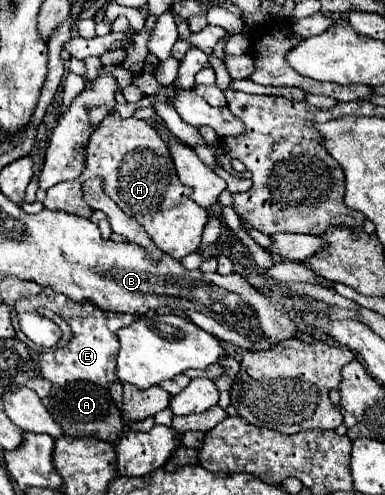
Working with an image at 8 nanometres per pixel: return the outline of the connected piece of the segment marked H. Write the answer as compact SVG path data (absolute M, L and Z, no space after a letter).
M97 128L91 134L89 144L85 148L85 170L81 172L81 176L77 180L67 180L63 184L55 184L53 188L49 188L47 190L47 198L43 200L45 208L49 208L49 210L65 210L65 212L70 214L90 218L94 210L83 200L83 183L87 182L89 178L101 178L105 194L121 210L125 210L127 216L133 216L145 228L145 232L151 236L151 240L163 252L167 252L171 258L181 260L183 256L187 256L187 254L191 254L191 252L195 252L199 248L199 244L201 244L201 232L203 232L203 226L207 222L207 210L203 210L201 206L193 204L193 200L189 200L191 188L185 186L179 180L167 142L161 140L161 136L157 136L155 132L119 134L119 136L113 136L109 140L99 140L99 128Z

